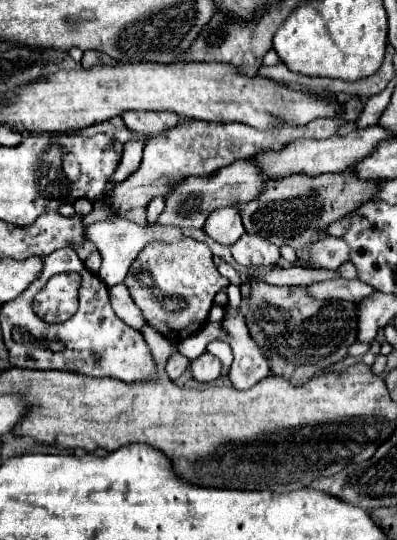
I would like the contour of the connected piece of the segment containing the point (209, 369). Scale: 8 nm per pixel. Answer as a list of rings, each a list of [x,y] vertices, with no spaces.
[[[202,353],[192,361],[192,375],[196,381],[214,381],[222,375],[222,363],[210,353]]]

